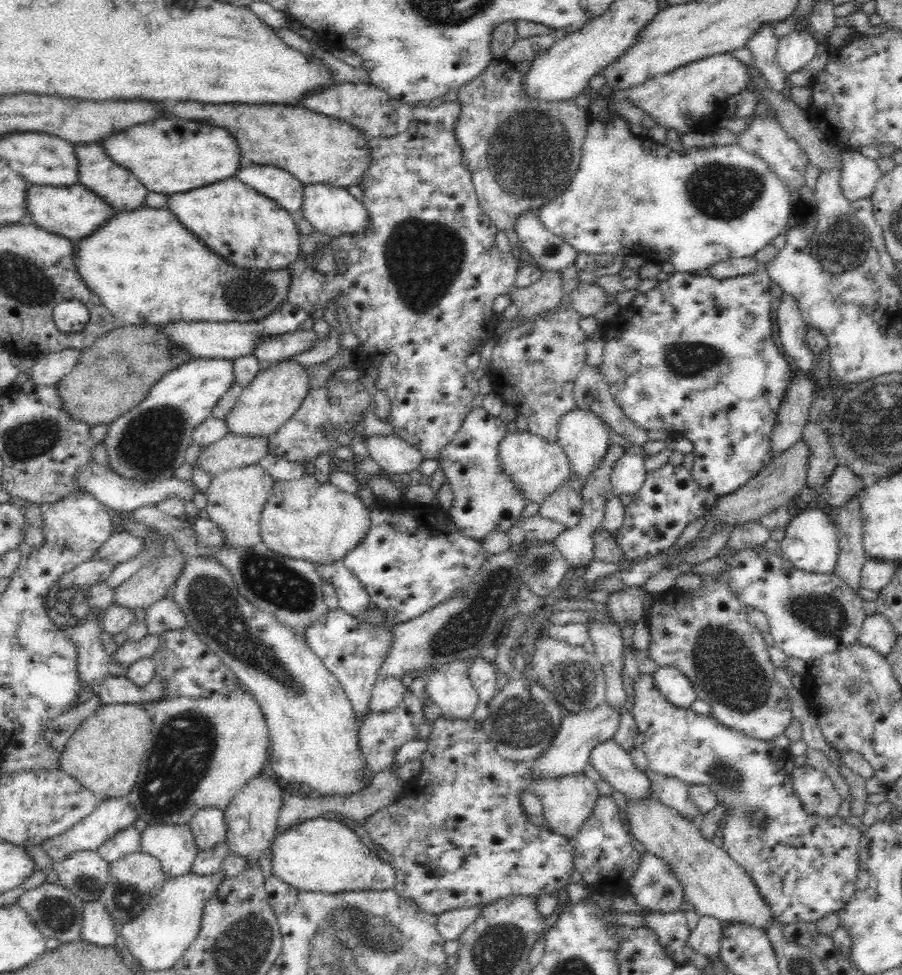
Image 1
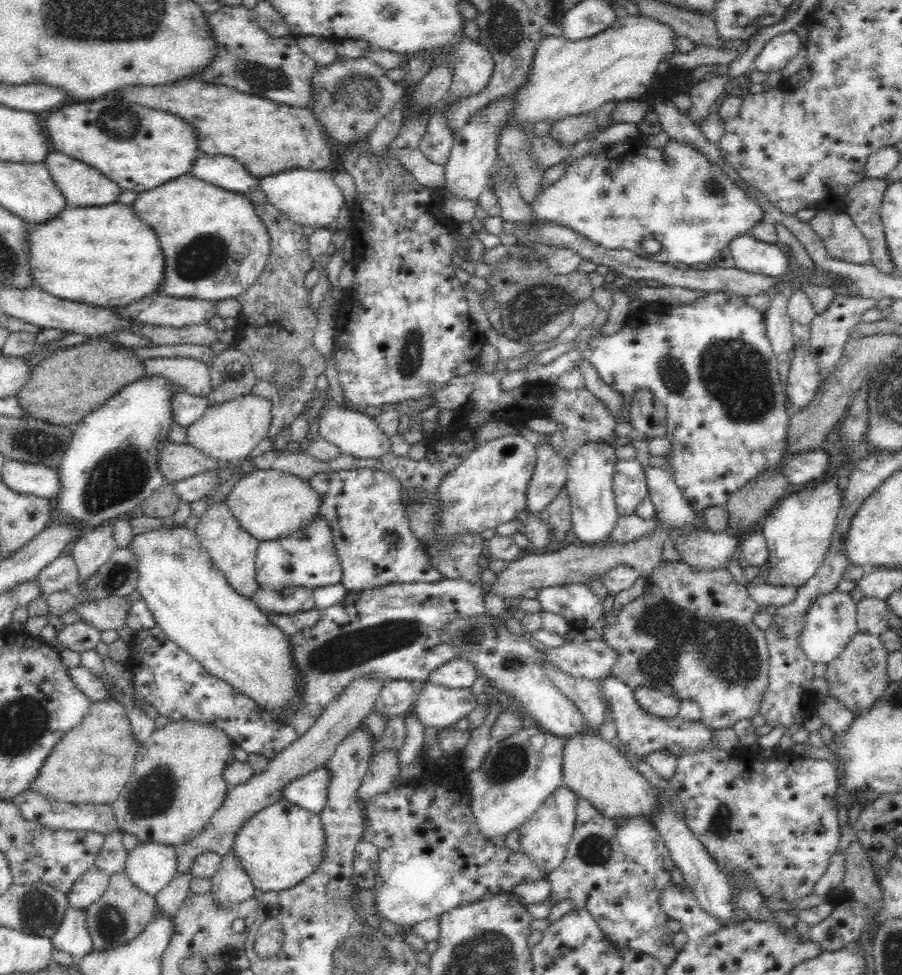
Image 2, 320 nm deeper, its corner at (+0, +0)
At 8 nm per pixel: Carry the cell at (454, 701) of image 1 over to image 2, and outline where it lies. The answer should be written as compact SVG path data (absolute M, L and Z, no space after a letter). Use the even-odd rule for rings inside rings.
M425 682L416 696L412 714L424 726L444 729L464 718L481 700L468 688L448 688Z

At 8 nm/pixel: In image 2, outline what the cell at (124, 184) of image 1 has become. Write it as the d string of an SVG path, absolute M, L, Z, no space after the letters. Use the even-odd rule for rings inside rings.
M56 150L44 162L52 181L72 207L104 206L118 201L121 188L96 169Z

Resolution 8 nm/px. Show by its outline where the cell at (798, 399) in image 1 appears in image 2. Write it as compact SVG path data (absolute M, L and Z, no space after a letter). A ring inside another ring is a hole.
M777 292L773 297L769 299L768 310L765 314L765 326L767 329L768 340L772 344L772 349L774 350L774 355L778 358L778 361L786 359L786 353L791 347L794 347L792 341L792 318L788 315L787 298L783 292Z

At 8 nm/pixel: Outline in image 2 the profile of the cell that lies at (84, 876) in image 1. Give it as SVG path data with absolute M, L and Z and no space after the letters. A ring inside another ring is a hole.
M93 865L65 894L70 907L85 909L104 894L111 875Z

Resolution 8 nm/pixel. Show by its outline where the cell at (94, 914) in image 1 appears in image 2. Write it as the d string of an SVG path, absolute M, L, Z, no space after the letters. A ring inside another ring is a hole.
M68 907L60 927L51 937L54 950L62 950L74 956L84 956L92 952L92 940L85 924L84 909Z

